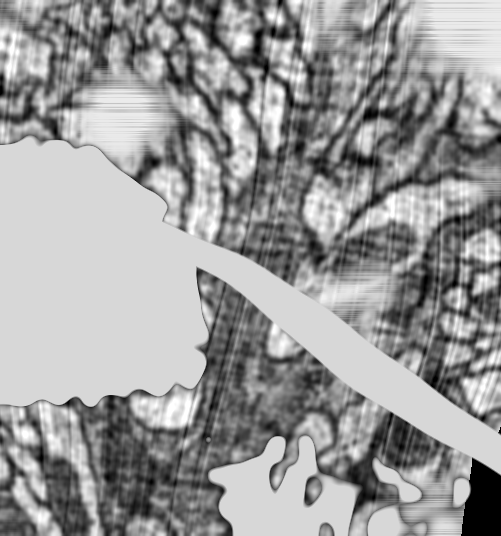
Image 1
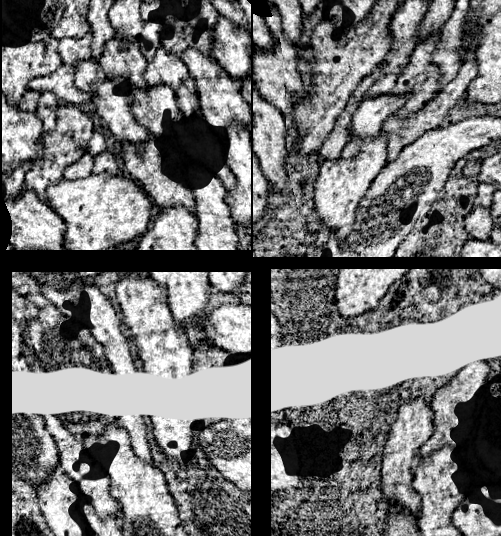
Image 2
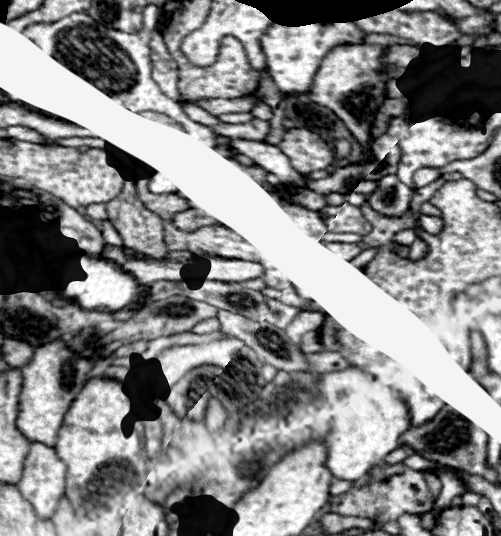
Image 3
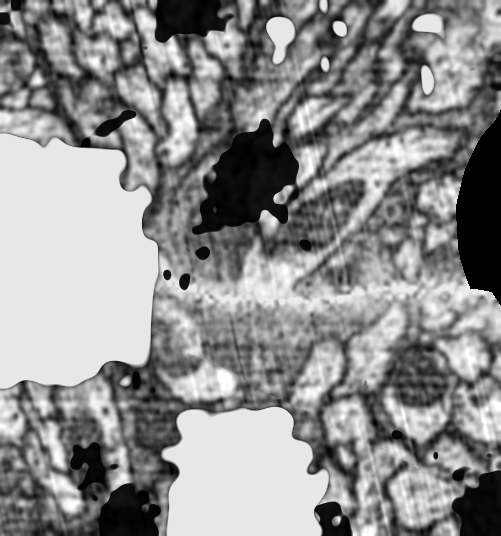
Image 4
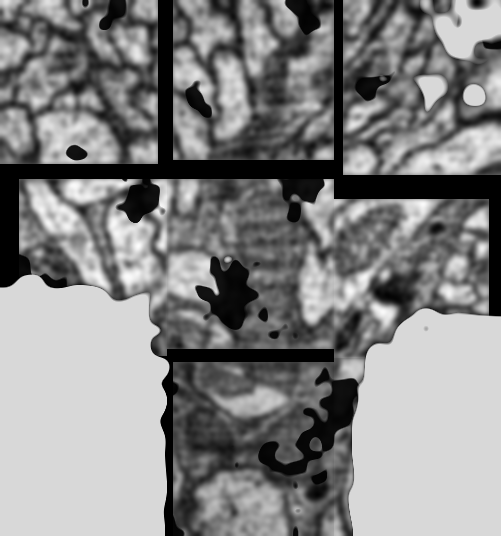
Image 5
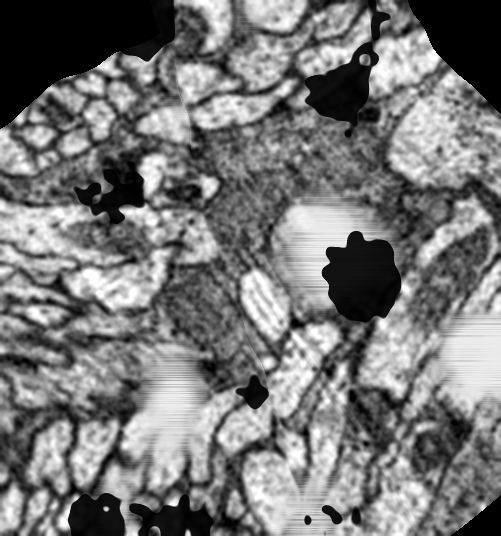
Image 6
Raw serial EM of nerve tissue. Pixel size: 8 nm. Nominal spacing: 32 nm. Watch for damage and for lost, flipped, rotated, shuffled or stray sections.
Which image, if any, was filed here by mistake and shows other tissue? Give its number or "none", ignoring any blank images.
3

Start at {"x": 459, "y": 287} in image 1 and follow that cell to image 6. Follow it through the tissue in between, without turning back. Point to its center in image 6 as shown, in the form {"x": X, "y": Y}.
{"x": 76, "y": 142}

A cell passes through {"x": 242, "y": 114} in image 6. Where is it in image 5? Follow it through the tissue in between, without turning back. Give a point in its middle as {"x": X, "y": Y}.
{"x": 355, "y": 372}

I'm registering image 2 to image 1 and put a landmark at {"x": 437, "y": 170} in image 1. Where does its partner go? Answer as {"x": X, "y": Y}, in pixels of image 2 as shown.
{"x": 454, "y": 118}

